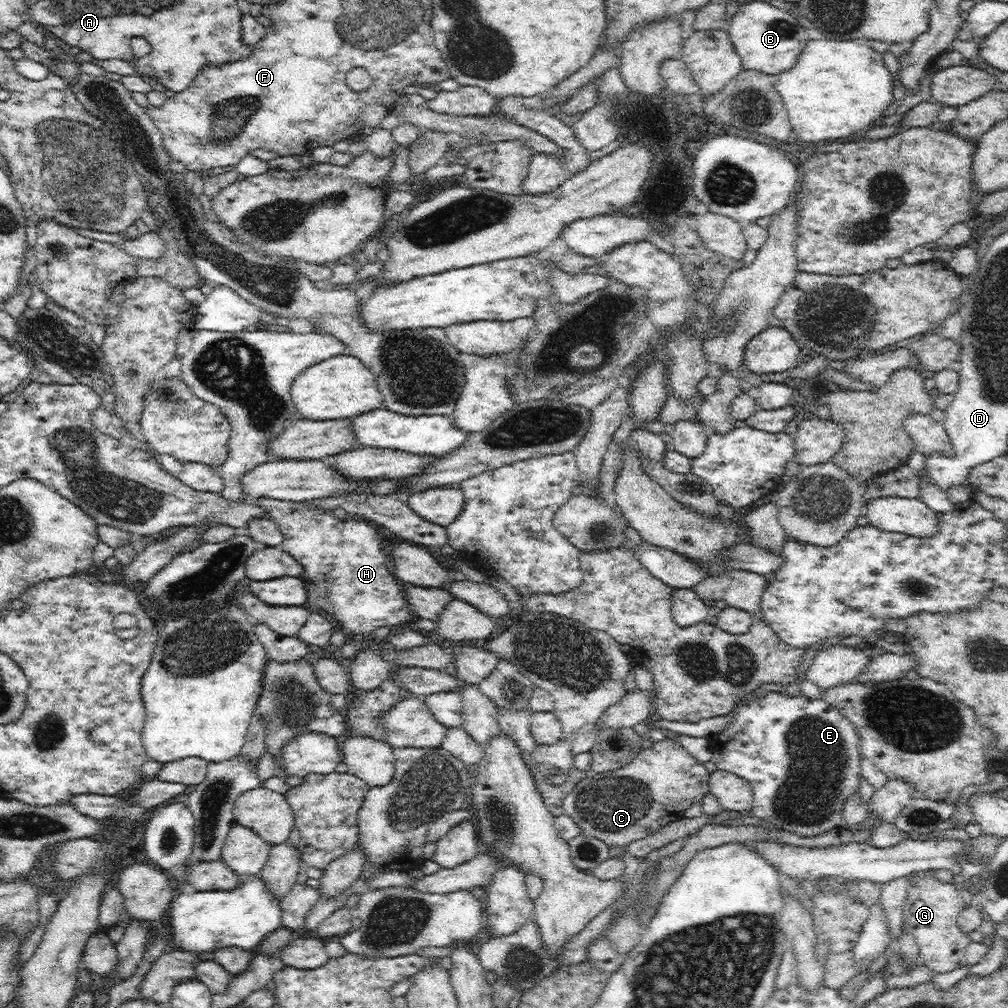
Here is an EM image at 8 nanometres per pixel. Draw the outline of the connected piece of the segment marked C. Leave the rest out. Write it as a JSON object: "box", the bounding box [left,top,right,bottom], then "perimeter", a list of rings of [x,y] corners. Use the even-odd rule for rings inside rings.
{"box":[563,738,710,847],"perimeter":[[[666,738],[663,742],[654,743],[651,748],[646,748],[646,750],[642,749],[636,755],[633,762],[626,764],[619,770],[598,774],[589,773],[588,777],[580,781],[563,800],[563,814],[573,819],[573,821],[578,825],[578,828],[580,828],[583,836],[594,836],[606,843],[608,847],[628,846],[632,842],[646,838],[646,836],[650,836],[650,834],[654,834],[654,832],[658,832],[664,825],[680,820],[684,817],[684,810],[686,810],[689,806],[692,806],[692,804],[696,802],[700,802],[702,804],[704,794],[709,791],[709,776],[710,774],[708,773],[708,770],[706,770],[704,764],[696,760],[694,756],[688,754],[678,741]]]}

